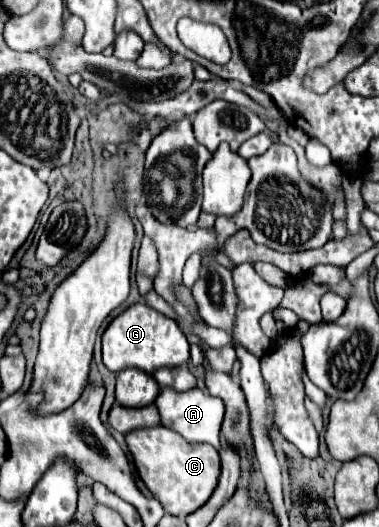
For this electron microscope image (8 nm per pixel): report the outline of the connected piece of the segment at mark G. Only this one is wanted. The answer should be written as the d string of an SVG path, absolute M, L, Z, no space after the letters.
M143 302L129 306L125 312L113 318L103 334L103 364L111 372L119 372L125 368L139 368L147 374L157 368L173 368L183 366L189 360L189 342L177 322L167 318L165 314L149 308Z

